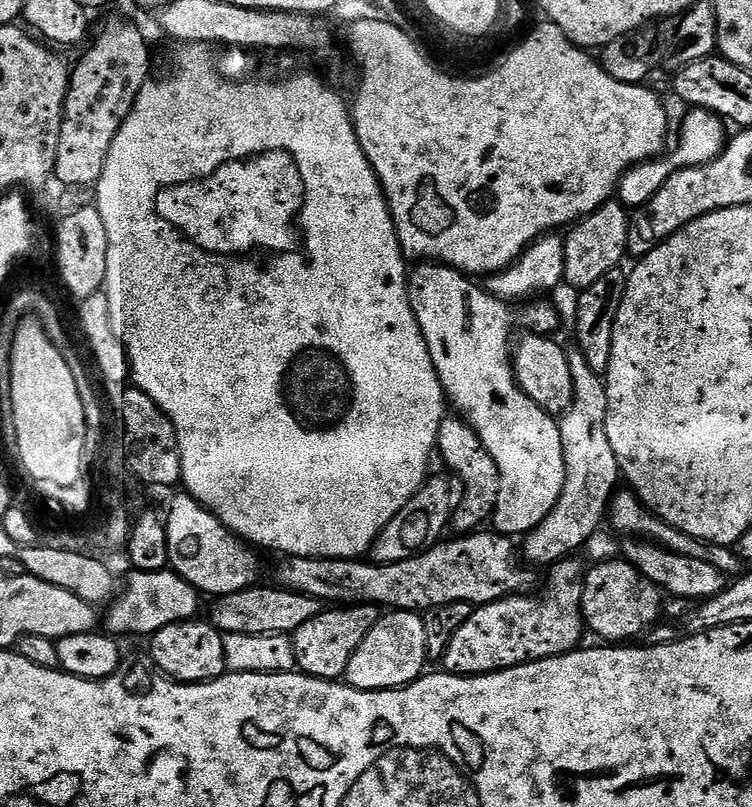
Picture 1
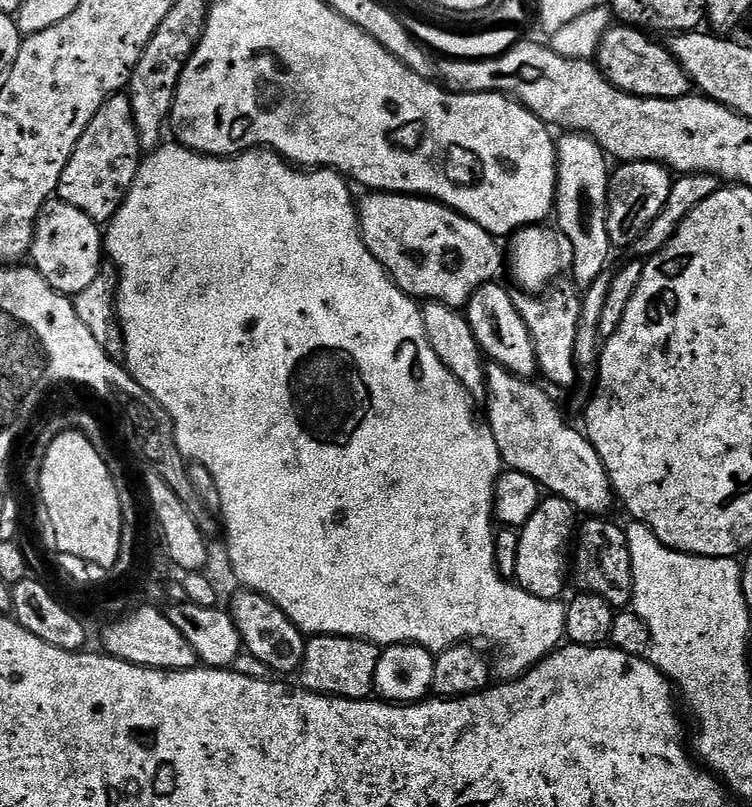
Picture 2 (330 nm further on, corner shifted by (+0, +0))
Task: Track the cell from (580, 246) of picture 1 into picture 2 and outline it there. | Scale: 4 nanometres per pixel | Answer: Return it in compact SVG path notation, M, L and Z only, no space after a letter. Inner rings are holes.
M630 160L621 163L619 167L617 172L615 169L611 173L608 182L608 229L613 246L628 250L647 230L650 222L658 218L662 206L666 206L674 176L663 164L655 164L649 160Z

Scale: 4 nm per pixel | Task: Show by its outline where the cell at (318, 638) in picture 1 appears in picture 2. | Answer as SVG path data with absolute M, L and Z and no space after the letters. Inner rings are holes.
M308 636L298 673L299 687L317 696L342 700L367 700L376 687L376 671L381 649L369 640L349 636Z

